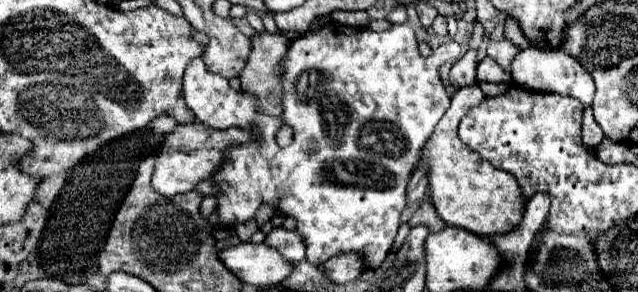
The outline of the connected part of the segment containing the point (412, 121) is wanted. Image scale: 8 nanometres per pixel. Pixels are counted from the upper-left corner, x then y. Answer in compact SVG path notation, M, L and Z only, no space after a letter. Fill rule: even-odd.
M327 22L289 42L289 50L279 62L283 88L283 114L279 118L263 114L255 94L233 90L227 78L207 72L201 58L193 60L185 70L183 96L195 118L209 128L227 130L237 126L251 134L249 142L233 144L221 170L209 178L217 190L215 214L219 226L235 228L253 220L261 206L271 206L295 220L295 232L305 242L311 264L323 264L335 254L359 252L365 266L377 270L397 236L399 214L405 208L405 188L419 152L449 108L451 98L441 82L439 66L457 56L459 46L451 42L435 48L429 58L419 56L417 38L409 24L395 24L385 32L373 32L369 28ZM283 122L295 132L295 140L287 148L279 148L275 142L275 134Z

